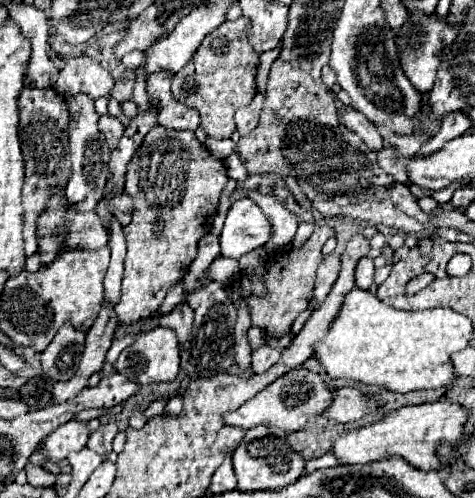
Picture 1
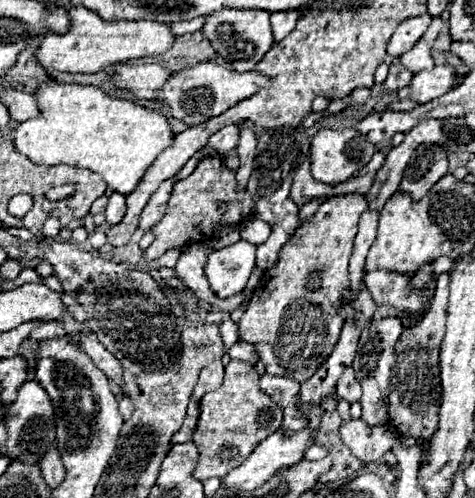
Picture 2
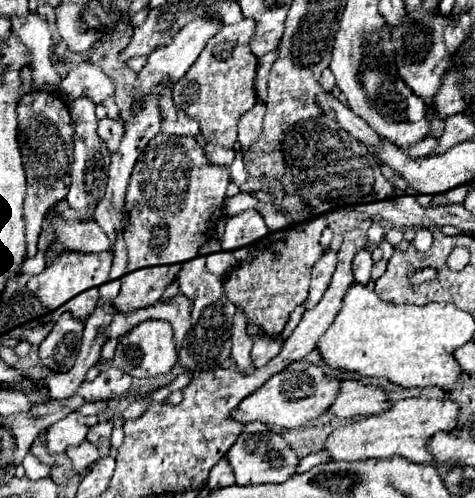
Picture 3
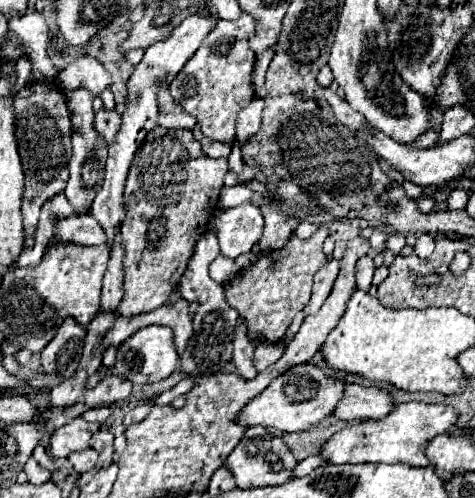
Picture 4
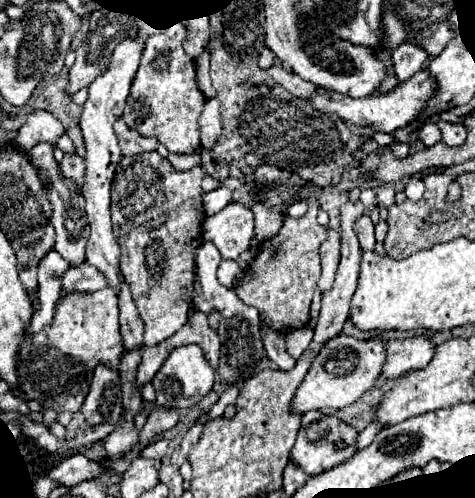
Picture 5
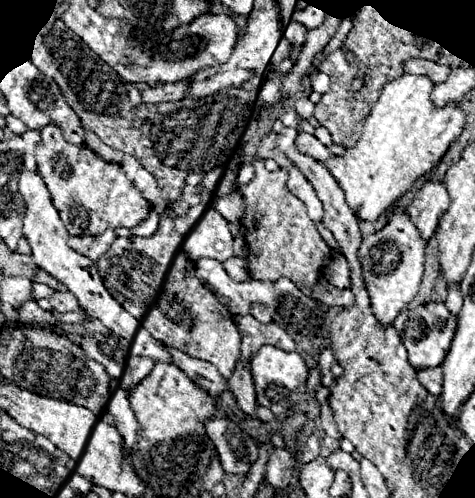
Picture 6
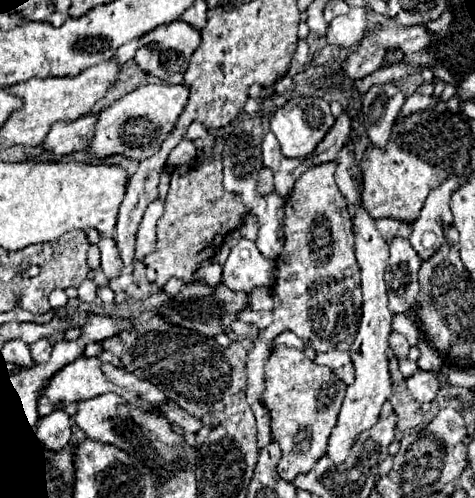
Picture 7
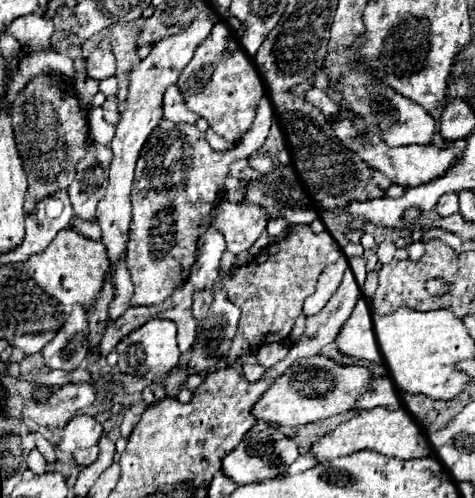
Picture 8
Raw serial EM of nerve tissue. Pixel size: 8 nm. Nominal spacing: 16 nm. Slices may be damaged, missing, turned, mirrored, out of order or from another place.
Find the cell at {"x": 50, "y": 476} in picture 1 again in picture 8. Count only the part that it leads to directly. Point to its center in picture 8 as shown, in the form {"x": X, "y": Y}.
{"x": 36, "y": 462}

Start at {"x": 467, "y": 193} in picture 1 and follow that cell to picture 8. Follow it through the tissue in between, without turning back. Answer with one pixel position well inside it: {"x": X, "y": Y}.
{"x": 449, "y": 205}

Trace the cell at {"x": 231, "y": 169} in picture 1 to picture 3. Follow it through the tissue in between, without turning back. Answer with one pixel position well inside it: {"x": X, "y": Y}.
{"x": 238, "y": 172}

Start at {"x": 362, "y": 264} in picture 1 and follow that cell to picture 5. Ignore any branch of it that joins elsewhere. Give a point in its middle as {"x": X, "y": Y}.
{"x": 365, "y": 229}

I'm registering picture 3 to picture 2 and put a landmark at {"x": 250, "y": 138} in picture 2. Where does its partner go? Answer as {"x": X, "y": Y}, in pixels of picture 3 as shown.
{"x": 238, "y": 356}

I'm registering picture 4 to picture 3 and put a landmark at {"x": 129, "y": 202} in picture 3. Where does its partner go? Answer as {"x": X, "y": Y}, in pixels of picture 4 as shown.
{"x": 127, "y": 195}

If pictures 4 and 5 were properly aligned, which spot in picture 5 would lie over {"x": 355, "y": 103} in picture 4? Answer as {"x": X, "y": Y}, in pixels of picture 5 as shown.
{"x": 304, "y": 74}

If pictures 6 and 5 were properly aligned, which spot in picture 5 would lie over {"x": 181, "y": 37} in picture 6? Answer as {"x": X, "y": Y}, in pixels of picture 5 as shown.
{"x": 338, "y": 50}

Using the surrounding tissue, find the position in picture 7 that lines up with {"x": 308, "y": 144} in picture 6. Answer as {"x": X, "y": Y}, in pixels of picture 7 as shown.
{"x": 110, "y": 262}

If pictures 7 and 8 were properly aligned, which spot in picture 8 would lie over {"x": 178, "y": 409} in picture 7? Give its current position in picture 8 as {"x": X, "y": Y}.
{"x": 326, "y": 114}

